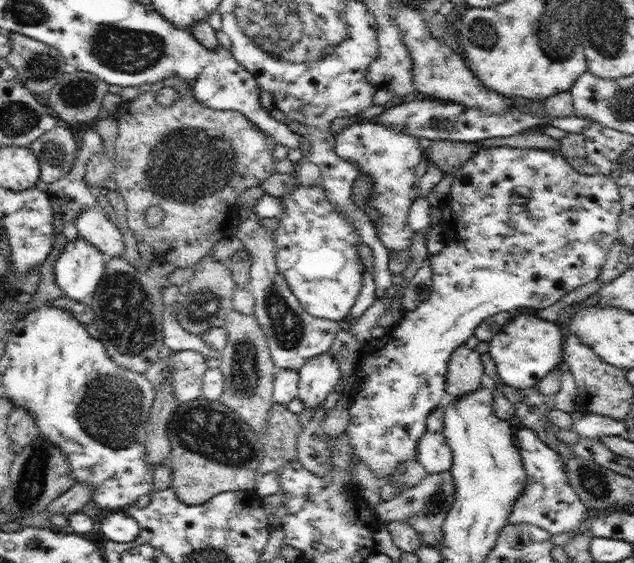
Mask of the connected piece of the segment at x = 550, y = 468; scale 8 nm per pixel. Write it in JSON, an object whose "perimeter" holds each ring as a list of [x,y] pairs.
{"perimeter":[[[520,426],[515,441],[526,473],[526,487],[523,496],[516,500],[508,523],[526,522],[546,529],[551,535],[567,532],[574,534],[586,524],[590,509],[584,505],[570,483],[566,474],[563,454],[557,453],[526,426]]]}

